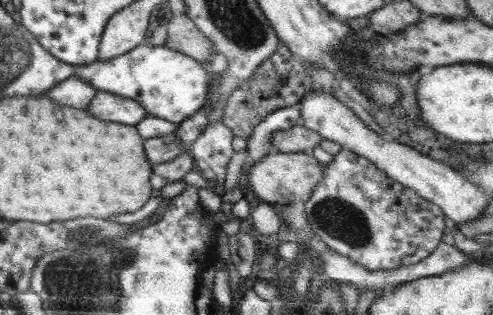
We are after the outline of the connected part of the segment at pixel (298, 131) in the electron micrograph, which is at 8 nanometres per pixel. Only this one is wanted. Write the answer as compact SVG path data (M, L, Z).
M299 125L287 130L278 131L272 135L271 145L280 153L310 153L315 147L323 144L321 135L307 127Z

